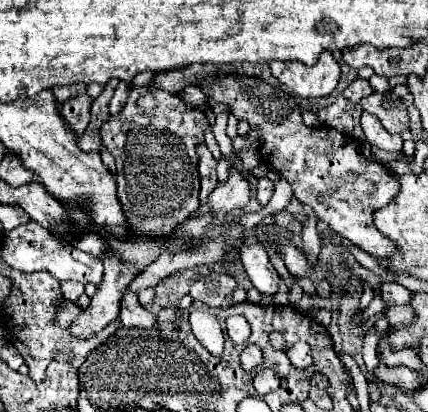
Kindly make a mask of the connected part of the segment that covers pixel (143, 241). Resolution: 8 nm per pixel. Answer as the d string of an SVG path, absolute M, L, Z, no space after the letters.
M132 86L126 108L120 114L110 116L110 120L104 122L104 126L100 128L102 142L116 160L118 200L124 210L128 232L126 240L114 236L112 232L104 234L106 244L114 248L114 256L102 256L102 286L90 298L90 304L82 312L82 316L78 316L70 326L70 334L74 334L76 338L88 338L92 334L98 334L118 318L118 304L124 288L164 250L172 248L170 236L174 236L180 224L200 206L196 144L204 142L204 130L208 126L208 120L204 112L188 108L184 100L176 94L168 94L153 87L149 91L156 98L156 108L152 114L140 112L137 106L139 97L148 92L146 86Z

